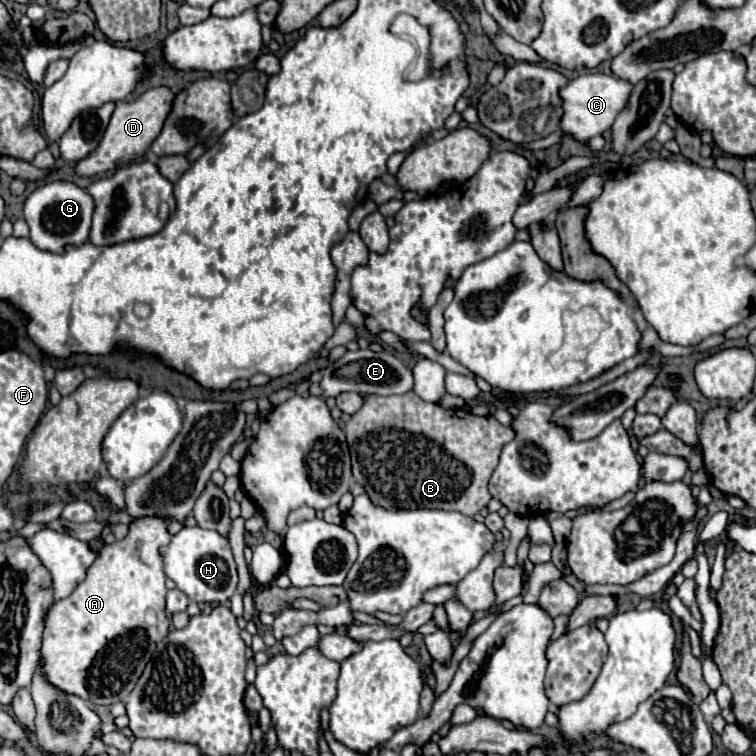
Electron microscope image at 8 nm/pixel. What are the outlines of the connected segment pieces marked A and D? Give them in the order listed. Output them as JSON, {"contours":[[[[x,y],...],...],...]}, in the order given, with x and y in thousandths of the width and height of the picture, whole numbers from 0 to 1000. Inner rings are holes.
{"contours":[[[[210,681],[179,684],[171,692],[171,705],[165,713],[134,724],[123,750],[115,755],[112,769],[104,771],[91,790],[73,795],[62,806],[52,861],[52,888],[60,893],[67,909],[102,919],[123,933],[152,933],[157,927],[168,927],[194,874],[200,872],[205,853],[224,835],[224,819],[218,813],[218,755],[210,734],[210,724],[226,716],[224,694],[226,687]]],[[[202,115],[202,118],[192,120],[189,126],[184,126],[173,136],[165,136],[165,134],[155,136],[155,142],[149,147],[149,155],[144,160],[144,168],[142,168],[128,200],[123,200],[123,205],[118,205],[118,210],[110,210],[107,216],[99,218],[102,229],[110,231],[110,234],[120,234],[120,231],[152,224],[163,216],[187,210],[192,205],[192,200],[200,194],[202,184],[213,176],[216,163],[218,163],[224,147],[229,142],[229,131],[231,131],[229,118]]]]}

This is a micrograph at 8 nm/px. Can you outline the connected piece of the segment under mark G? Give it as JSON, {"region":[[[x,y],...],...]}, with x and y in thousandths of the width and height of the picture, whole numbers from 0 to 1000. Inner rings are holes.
{"region":[[[67,239],[49,247],[33,266],[30,287],[41,303],[41,319],[60,332],[81,332],[86,324],[107,324],[118,316],[120,290],[126,279],[123,261],[91,239]]]}

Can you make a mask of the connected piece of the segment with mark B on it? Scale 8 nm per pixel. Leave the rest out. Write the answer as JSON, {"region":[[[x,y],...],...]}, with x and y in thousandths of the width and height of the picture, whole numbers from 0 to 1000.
{"region":[[[549,517],[536,522],[485,522],[480,538],[456,565],[467,631],[478,639],[493,665],[509,673],[589,673],[626,684],[649,660],[644,639],[660,612],[665,589],[681,581],[676,565],[665,565],[655,552],[631,552],[612,541],[586,541],[560,530]]]}

